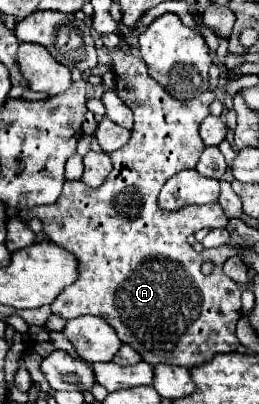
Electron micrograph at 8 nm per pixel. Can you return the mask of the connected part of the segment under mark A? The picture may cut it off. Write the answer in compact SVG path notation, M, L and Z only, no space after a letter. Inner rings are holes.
M122 50L110 52L112 70L116 76L116 92L120 100L134 112L134 128L128 144L112 154L112 172L106 176L100 188L88 188L80 180L66 180L62 196L50 206L38 206L30 210L20 210L18 216L24 222L38 218L42 222L42 232L48 240L68 250L78 260L78 280L64 288L60 296L56 296L54 304L50 304L52 312L62 316L64 320L94 314L108 320L108 324L116 330L118 338L130 344L136 352L140 352L142 360L148 364L174 364L192 368L214 354L236 352L240 342L236 338L236 322L240 320L242 304L240 304L240 286L234 284L224 272L222 264L238 254L239 246L233 239L218 248L204 249L196 252L188 242L202 228L226 228L228 218L220 204L204 204L204 206L186 206L176 212L164 212L158 208L156 198L162 190L164 182L182 170L196 168L196 162L204 150L200 138L200 124L208 116L208 106L214 100L212 90L196 96L194 100L180 102L172 98L150 74L146 72L146 64L142 58L126 56ZM212 262L214 270L210 274L202 274L202 264Z

